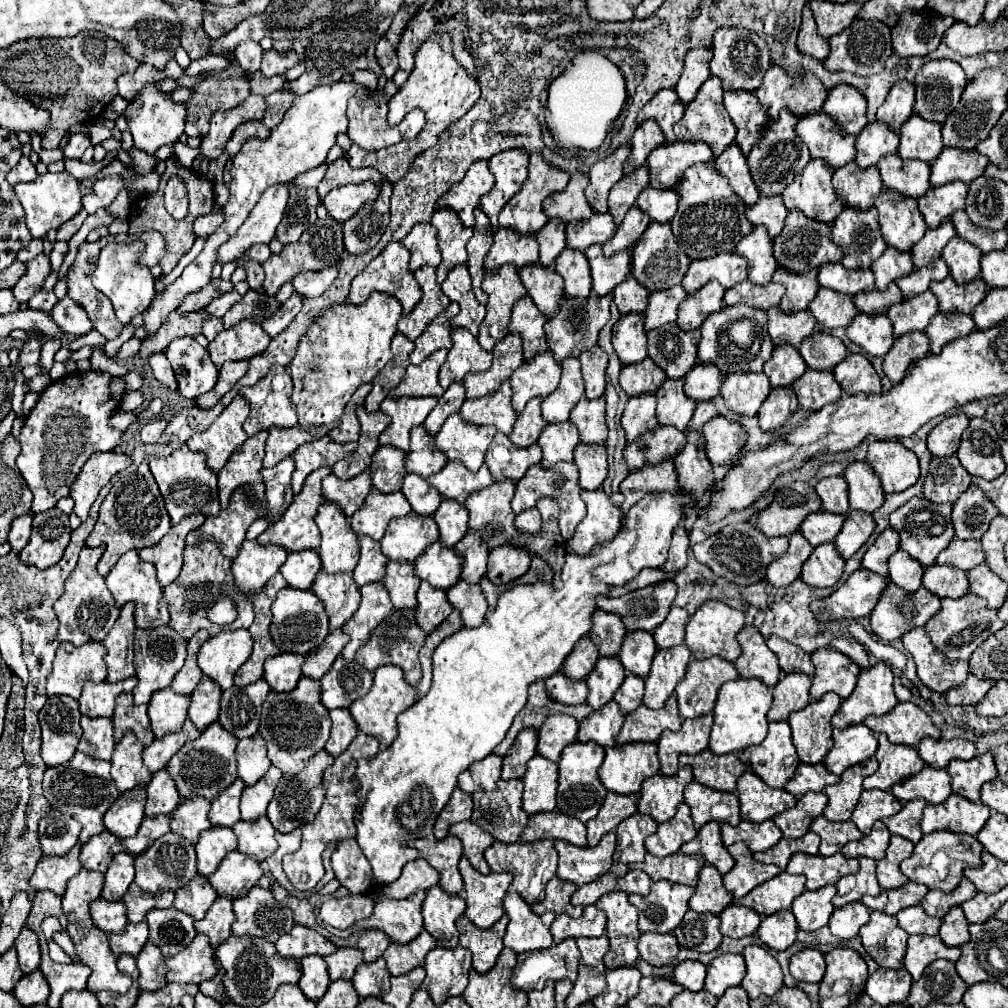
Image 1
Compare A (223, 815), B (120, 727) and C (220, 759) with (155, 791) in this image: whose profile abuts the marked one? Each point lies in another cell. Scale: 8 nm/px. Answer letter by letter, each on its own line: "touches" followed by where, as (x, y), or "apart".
A: apart
B: apart
C: touches (174, 782)

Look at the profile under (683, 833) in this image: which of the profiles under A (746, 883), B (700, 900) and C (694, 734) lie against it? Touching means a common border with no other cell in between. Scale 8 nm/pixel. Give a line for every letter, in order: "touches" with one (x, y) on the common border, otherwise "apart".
A: apart
B: apart
C: apart

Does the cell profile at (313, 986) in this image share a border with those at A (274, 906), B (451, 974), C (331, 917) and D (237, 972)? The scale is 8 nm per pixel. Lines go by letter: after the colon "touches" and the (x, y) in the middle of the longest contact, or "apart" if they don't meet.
A: apart
B: apart
C: apart
D: touches (301, 972)

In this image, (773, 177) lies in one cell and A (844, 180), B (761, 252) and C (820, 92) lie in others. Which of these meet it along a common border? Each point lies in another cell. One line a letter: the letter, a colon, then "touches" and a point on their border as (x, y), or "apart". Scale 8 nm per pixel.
A: apart
B: apart
C: touches (787, 111)

